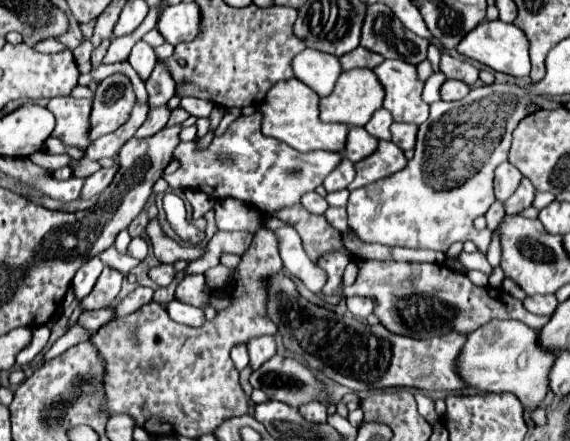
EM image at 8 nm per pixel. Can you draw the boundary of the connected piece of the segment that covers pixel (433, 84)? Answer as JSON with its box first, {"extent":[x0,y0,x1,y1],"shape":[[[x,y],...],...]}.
{"extent":[422,73,446,105],"shape":[[[434,73],[428,81],[426,81],[426,85],[424,85],[424,93],[422,93],[422,99],[430,105],[430,103],[434,103],[434,101],[438,101],[440,99],[440,83],[444,83],[446,79],[444,79],[444,75],[442,73]]]}

